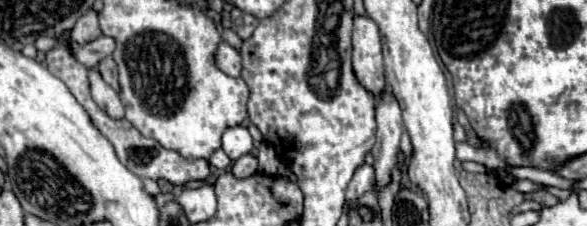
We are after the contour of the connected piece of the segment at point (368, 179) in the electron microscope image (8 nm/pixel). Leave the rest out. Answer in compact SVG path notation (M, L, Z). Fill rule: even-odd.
M363 162L363 164L355 170L355 174L353 174L351 182L349 182L347 198L349 198L349 200L355 200L355 198L363 196L365 192L373 190L373 184L375 184L375 172L373 172L373 166L369 166L367 162Z

